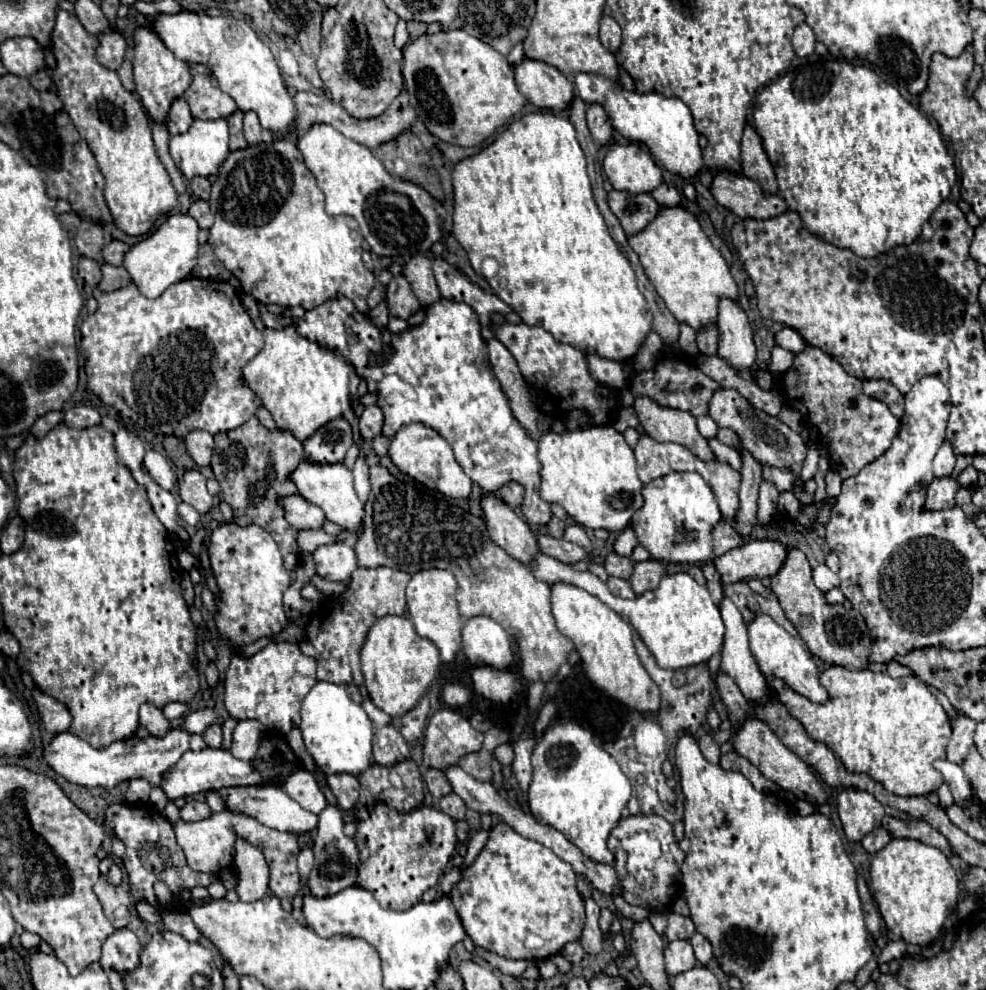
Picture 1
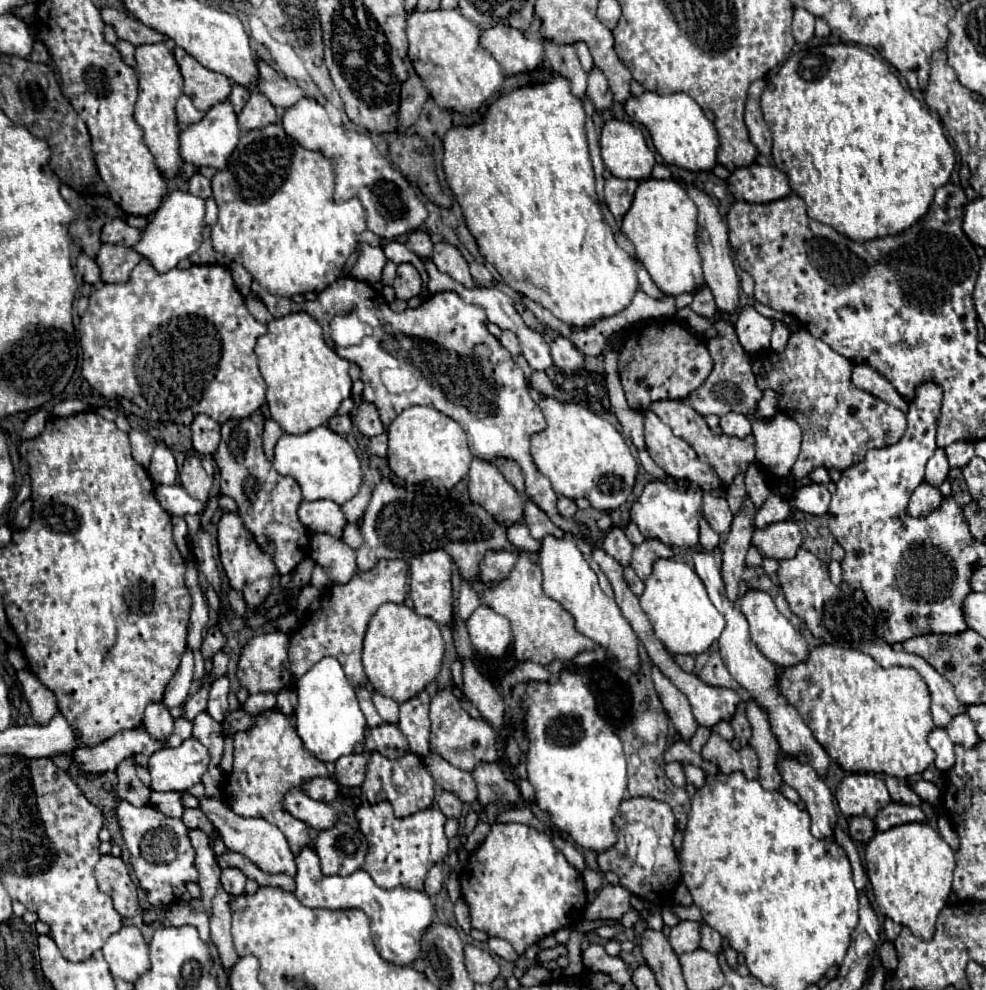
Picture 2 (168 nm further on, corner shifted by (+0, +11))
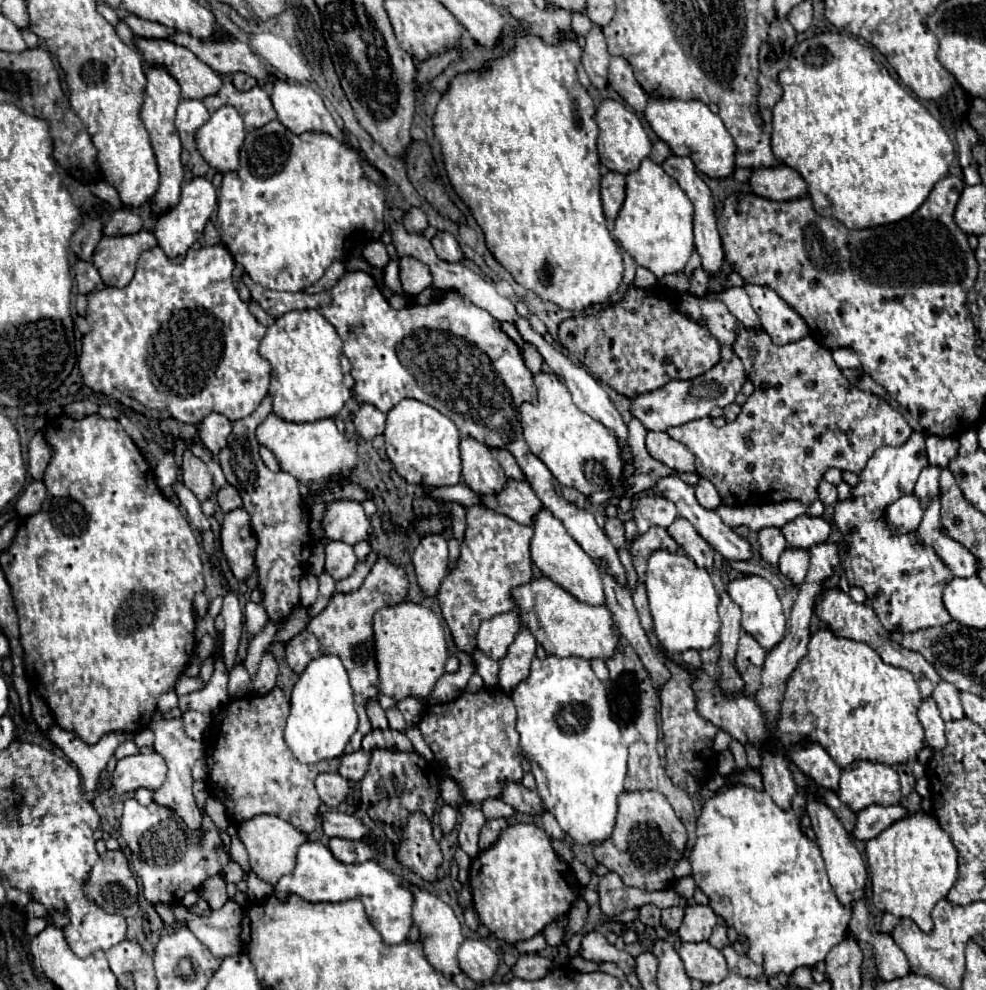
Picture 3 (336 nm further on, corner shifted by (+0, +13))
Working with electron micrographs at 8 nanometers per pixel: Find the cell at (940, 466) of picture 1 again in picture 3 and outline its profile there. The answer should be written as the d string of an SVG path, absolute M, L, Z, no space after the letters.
M925 467L915 483L915 489L913 489L913 495L925 505L929 507L931 499L935 499L939 495L939 467Z

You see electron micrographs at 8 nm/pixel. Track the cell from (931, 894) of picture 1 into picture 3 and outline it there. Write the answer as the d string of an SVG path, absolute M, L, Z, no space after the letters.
M913 813L905 815L891 827L887 827L881 835L875 839L869 839L865 845L867 863L869 863L869 875L873 881L873 903L875 907L893 913L895 917L909 917L913 919L921 931L931 931L931 909L937 901L945 899L949 889L959 877L959 865L957 865L957 849L953 847L951 837L941 829L941 825L927 813Z

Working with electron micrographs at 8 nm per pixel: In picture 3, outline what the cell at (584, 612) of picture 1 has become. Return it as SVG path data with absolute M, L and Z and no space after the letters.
M549 509L541 511L533 519L533 539L531 539L531 559L541 569L541 573L569 591L573 597L589 605L603 605L605 595L601 587L601 575L597 563L583 551L583 547L565 531L563 523L551 515Z

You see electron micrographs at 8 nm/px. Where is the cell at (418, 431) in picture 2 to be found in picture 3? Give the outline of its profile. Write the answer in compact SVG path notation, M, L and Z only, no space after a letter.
M403 399L387 413L385 425L385 449L395 471L413 485L457 485L461 481L461 457L459 457L459 431L455 423L441 415L437 409L417 399Z

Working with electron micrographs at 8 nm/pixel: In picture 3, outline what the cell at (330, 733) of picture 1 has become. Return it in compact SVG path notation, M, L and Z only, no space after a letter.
M321 655L301 673L291 693L291 713L285 725L285 743L301 763L319 763L343 755L345 745L357 731L357 709L353 691L341 659Z

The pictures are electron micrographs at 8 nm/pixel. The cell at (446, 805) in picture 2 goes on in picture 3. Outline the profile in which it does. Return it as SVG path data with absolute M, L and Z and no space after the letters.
M443 805L441 811L439 811L439 825L443 829L443 835L449 835L453 831L455 819L457 819L457 809L449 807L449 805Z

